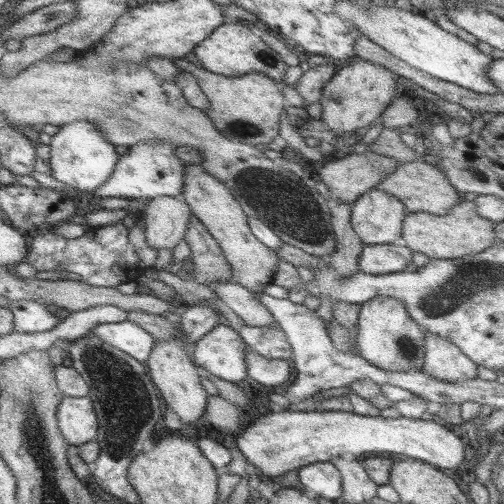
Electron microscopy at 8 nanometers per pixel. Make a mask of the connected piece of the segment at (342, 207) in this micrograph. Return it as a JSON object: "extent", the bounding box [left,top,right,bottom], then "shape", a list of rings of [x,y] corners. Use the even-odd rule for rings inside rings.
{"extent":[327,204,364,277],"shape":[[[338,204],[331,209],[331,227],[336,239],[336,250],[327,258],[340,277],[360,273],[359,258],[364,244],[351,225],[351,204]]]}

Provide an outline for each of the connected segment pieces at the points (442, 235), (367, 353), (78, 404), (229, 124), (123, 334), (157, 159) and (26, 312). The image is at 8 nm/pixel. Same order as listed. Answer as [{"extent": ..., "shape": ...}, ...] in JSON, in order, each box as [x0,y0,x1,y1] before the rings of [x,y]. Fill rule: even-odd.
[{"extent":[401,199,496,259],"shape":[[[462,199],[444,216],[408,213],[402,224],[401,236],[406,240],[406,247],[413,252],[422,252],[430,259],[455,259],[484,252],[496,239],[494,225],[476,213],[474,202]]]},{"extent":[355,296,426,372],"shape":[[[375,296],[360,306],[355,336],[358,354],[386,372],[408,372],[413,368],[423,370],[426,332],[415,320],[409,318],[401,301]]]},{"extent":[57,397,98,447],"shape":[[[64,397],[57,408],[57,425],[66,442],[74,447],[94,441],[98,420],[92,401],[86,397]]]},{"extent":[174,58,285,146],"shape":[[[174,58],[178,68],[194,76],[199,87],[209,100],[206,114],[216,125],[216,130],[233,141],[252,146],[268,145],[279,136],[280,116],[285,112],[285,96],[279,84],[262,73],[248,73],[244,76],[228,78],[202,68],[200,64],[186,58]]]},{"extent":[90,320,156,364],"shape":[[[128,320],[99,324],[90,330],[90,333],[143,364],[150,356],[156,341],[149,332]]]},{"extent":[92,143,185,200],"shape":[[[142,143],[129,148],[128,154],[120,156],[116,169],[110,179],[102,187],[92,192],[92,196],[100,198],[125,198],[152,200],[160,196],[179,198],[184,185],[185,165],[176,157],[176,147],[168,143]]]},{"extent":[8,299,59,333],"shape":[[[22,299],[10,301],[8,308],[13,314],[14,330],[19,333],[41,333],[52,330],[59,318],[38,301]]]}]

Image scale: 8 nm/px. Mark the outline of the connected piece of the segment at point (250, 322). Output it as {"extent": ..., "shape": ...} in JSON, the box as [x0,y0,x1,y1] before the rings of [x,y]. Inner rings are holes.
{"extent":[208,281,277,327],"shape":[[[231,281],[212,283],[208,288],[216,294],[224,304],[228,305],[246,326],[264,327],[277,326],[276,321],[265,304],[259,298],[238,284]]]}

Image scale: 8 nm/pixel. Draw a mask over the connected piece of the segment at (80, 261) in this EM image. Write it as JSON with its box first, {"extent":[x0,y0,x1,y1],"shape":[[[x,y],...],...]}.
{"extent":[25,222,144,289],"shape":[[[121,222],[89,228],[83,236],[66,239],[56,233],[40,231],[32,235],[32,244],[25,262],[37,271],[54,271],[64,267],[66,271],[80,276],[83,284],[117,289],[124,283],[136,282],[144,274],[140,268],[136,249],[128,241],[129,229]]]}

